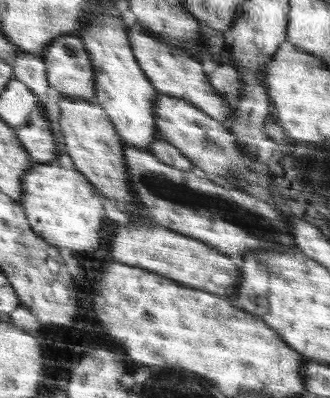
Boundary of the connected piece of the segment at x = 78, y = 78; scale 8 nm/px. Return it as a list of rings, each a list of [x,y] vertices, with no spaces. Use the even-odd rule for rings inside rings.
[[[76,35],[59,36],[46,48],[42,57],[51,90],[60,95],[94,100],[94,96],[96,96],[96,69],[93,68],[89,50],[86,50],[85,41],[81,40],[81,37]]]

